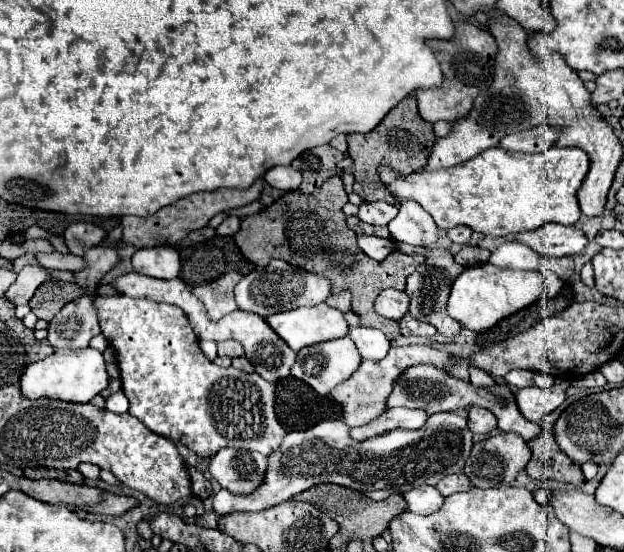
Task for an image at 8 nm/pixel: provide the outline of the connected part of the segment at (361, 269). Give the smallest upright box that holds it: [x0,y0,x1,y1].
[234,176,426,340]

